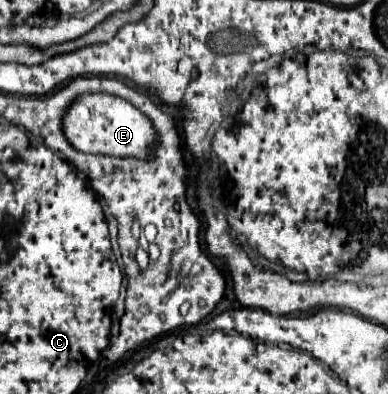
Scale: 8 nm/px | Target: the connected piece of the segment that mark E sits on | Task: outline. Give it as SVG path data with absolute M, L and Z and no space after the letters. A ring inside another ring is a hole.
M87 94L77 98L77 102L65 114L63 132L73 148L81 152L109 156L147 158L151 154L149 146L155 142L155 130L149 118L135 110L129 102L109 94Z

